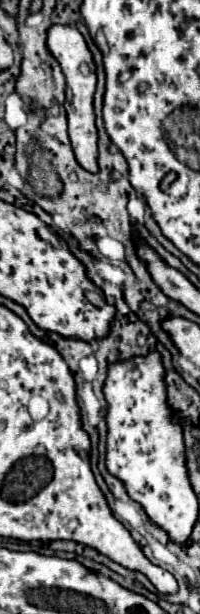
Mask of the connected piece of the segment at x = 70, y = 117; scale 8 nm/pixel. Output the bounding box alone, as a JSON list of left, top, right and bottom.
[47,24,97,172]

